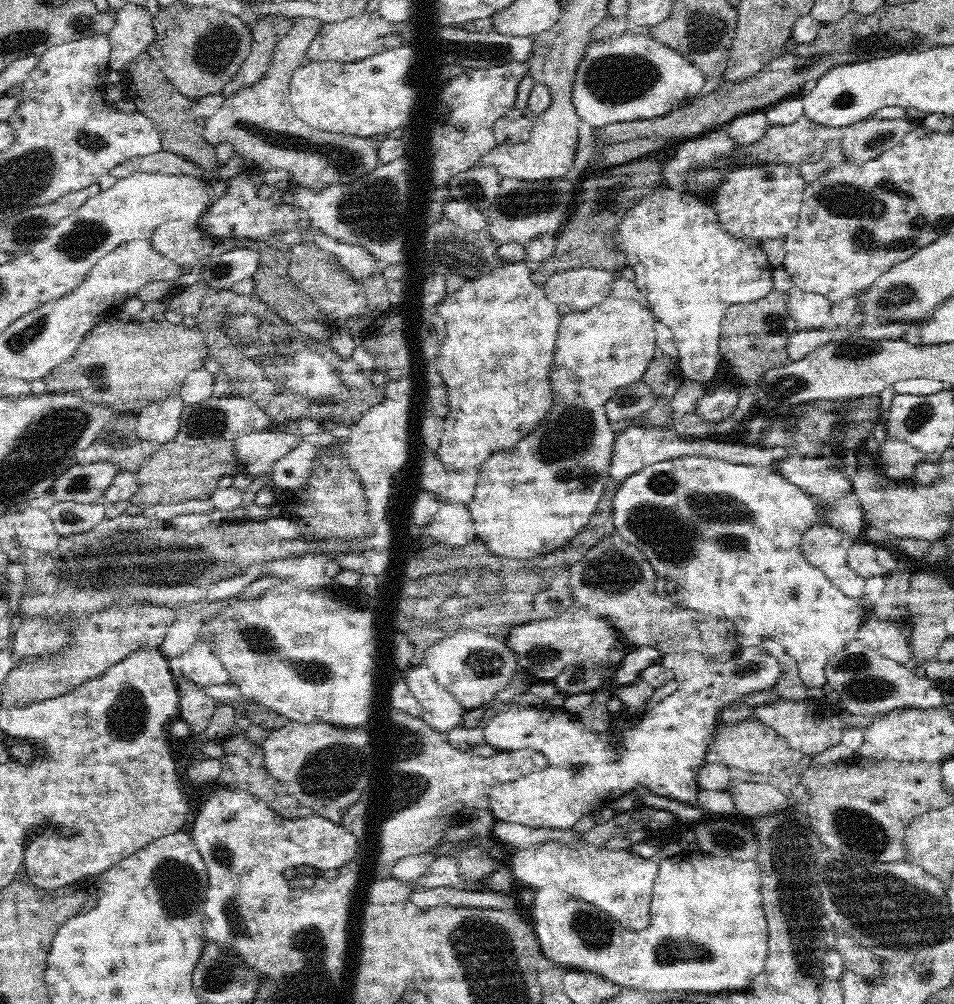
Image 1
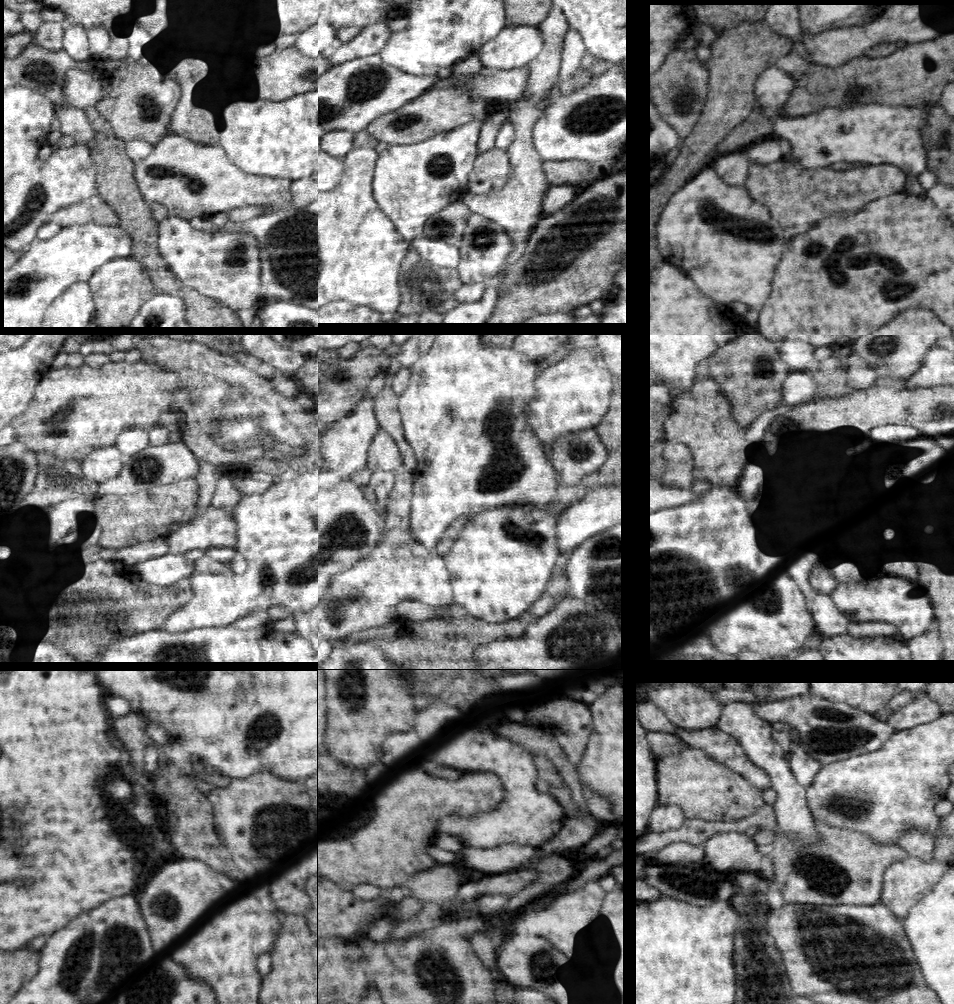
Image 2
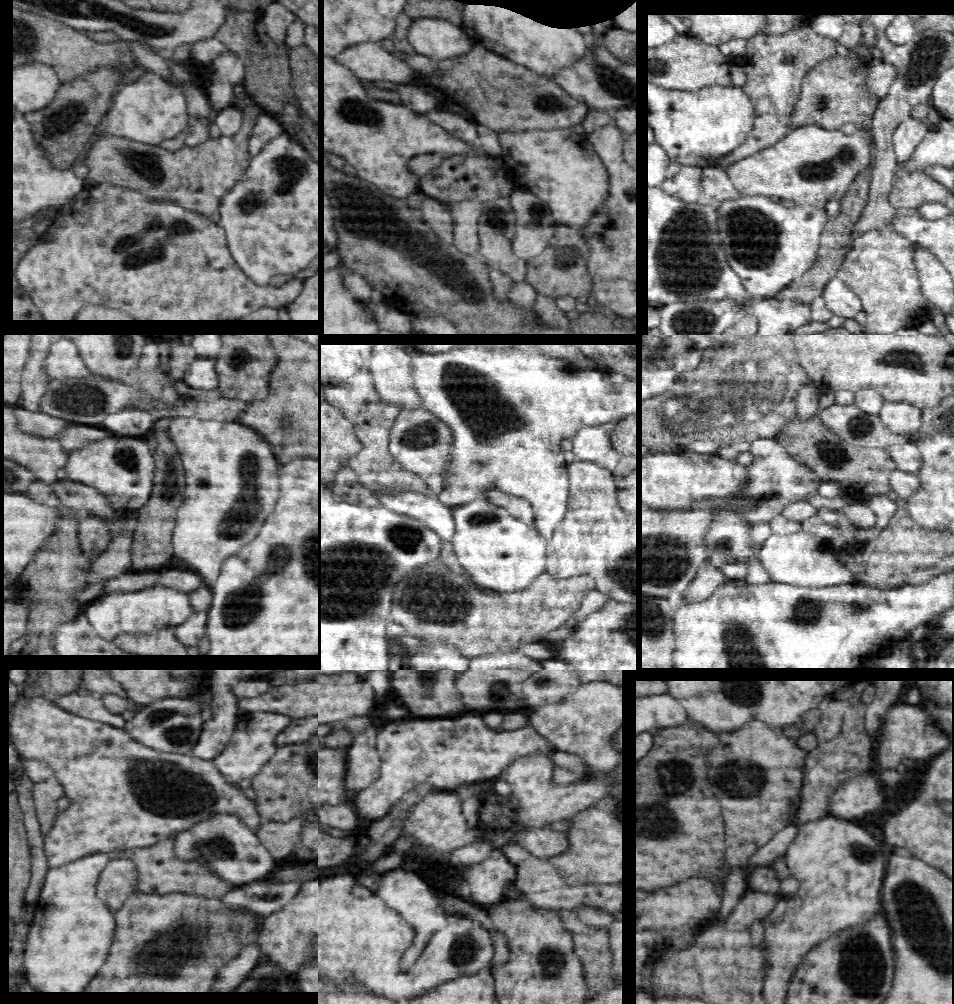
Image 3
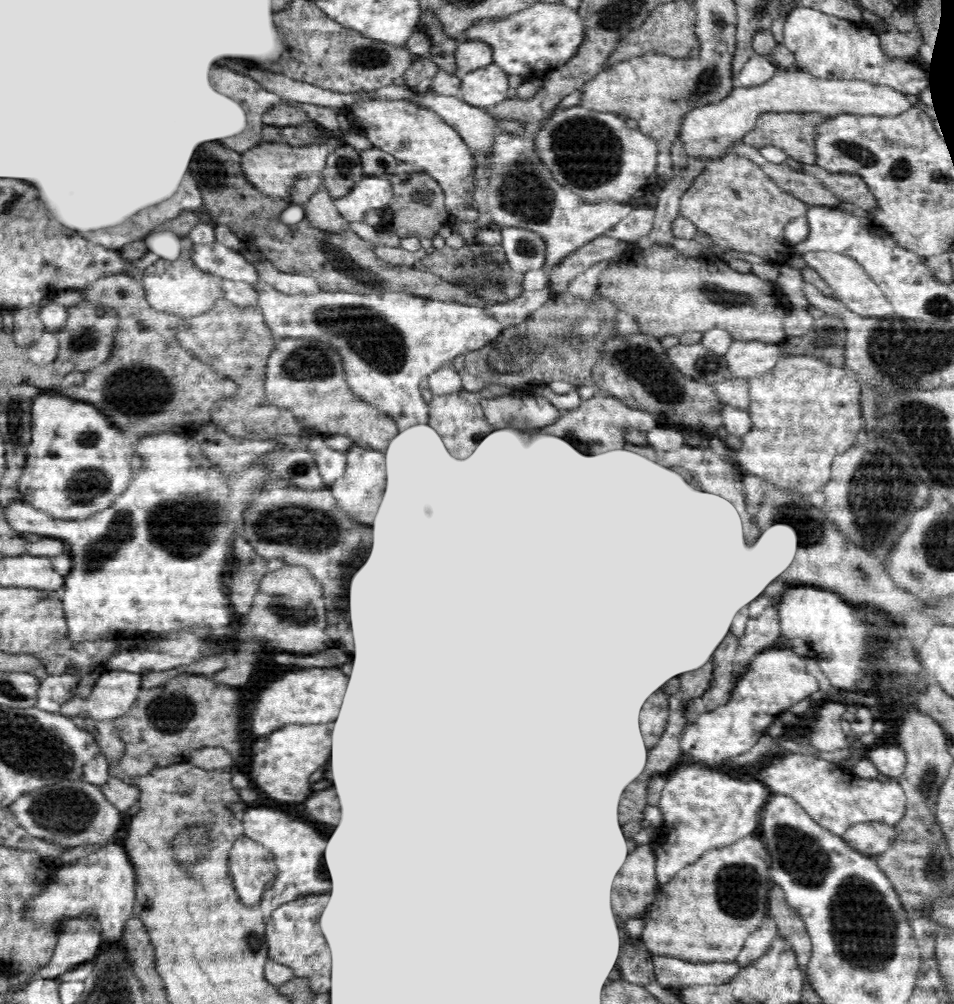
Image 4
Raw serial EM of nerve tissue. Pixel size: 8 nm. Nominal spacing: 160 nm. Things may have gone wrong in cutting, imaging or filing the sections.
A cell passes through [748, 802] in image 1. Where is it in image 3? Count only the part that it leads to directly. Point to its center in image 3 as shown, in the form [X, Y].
[279, 838]

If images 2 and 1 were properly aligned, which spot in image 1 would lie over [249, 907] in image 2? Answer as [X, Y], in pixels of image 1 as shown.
[334, 886]

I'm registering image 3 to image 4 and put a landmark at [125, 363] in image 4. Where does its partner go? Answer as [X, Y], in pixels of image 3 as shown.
[274, 394]

